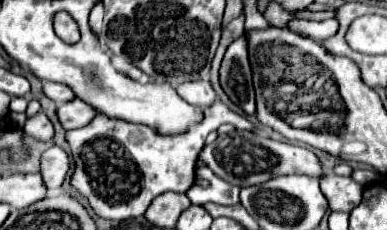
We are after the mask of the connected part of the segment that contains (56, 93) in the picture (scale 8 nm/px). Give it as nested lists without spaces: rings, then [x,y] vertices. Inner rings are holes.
[[[45,81],[45,83],[43,83],[43,91],[45,91],[45,95],[51,97],[57,105],[75,99],[75,93],[73,93],[71,87],[67,87],[67,85],[57,85],[57,83],[49,83],[49,81]]]

